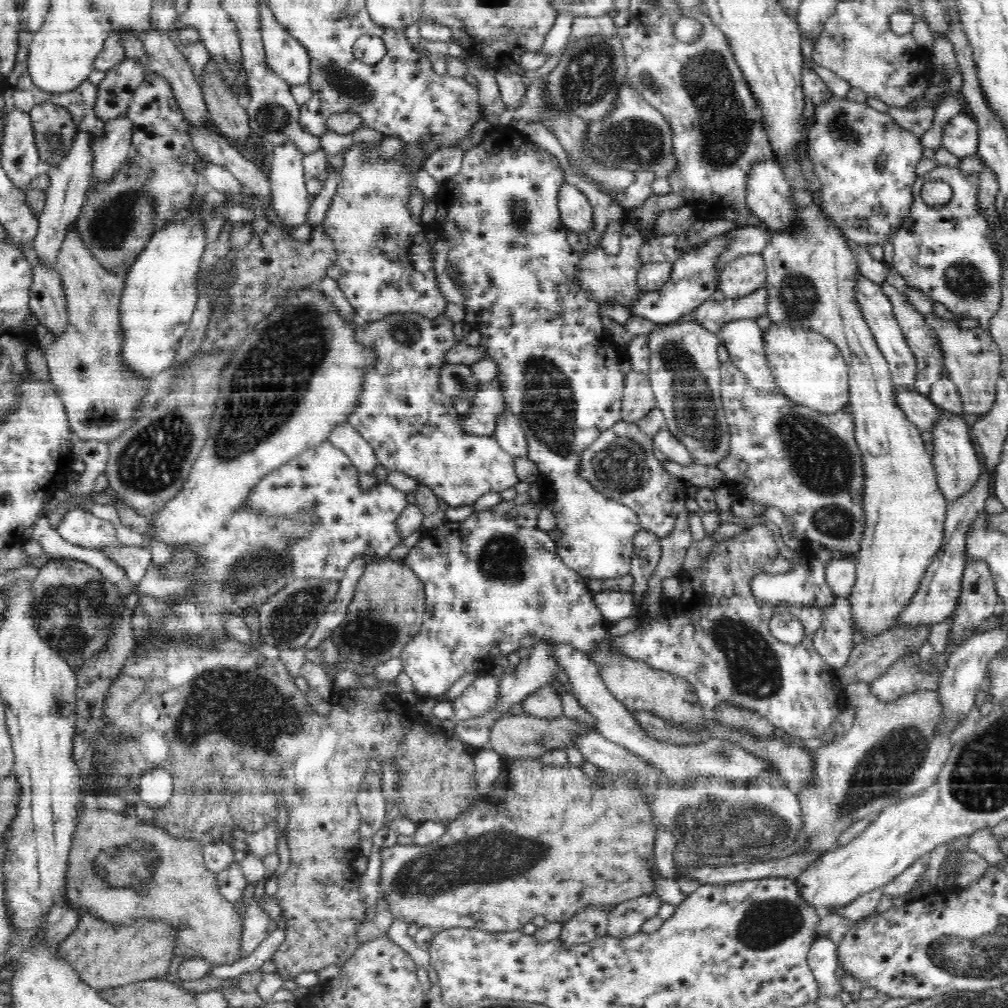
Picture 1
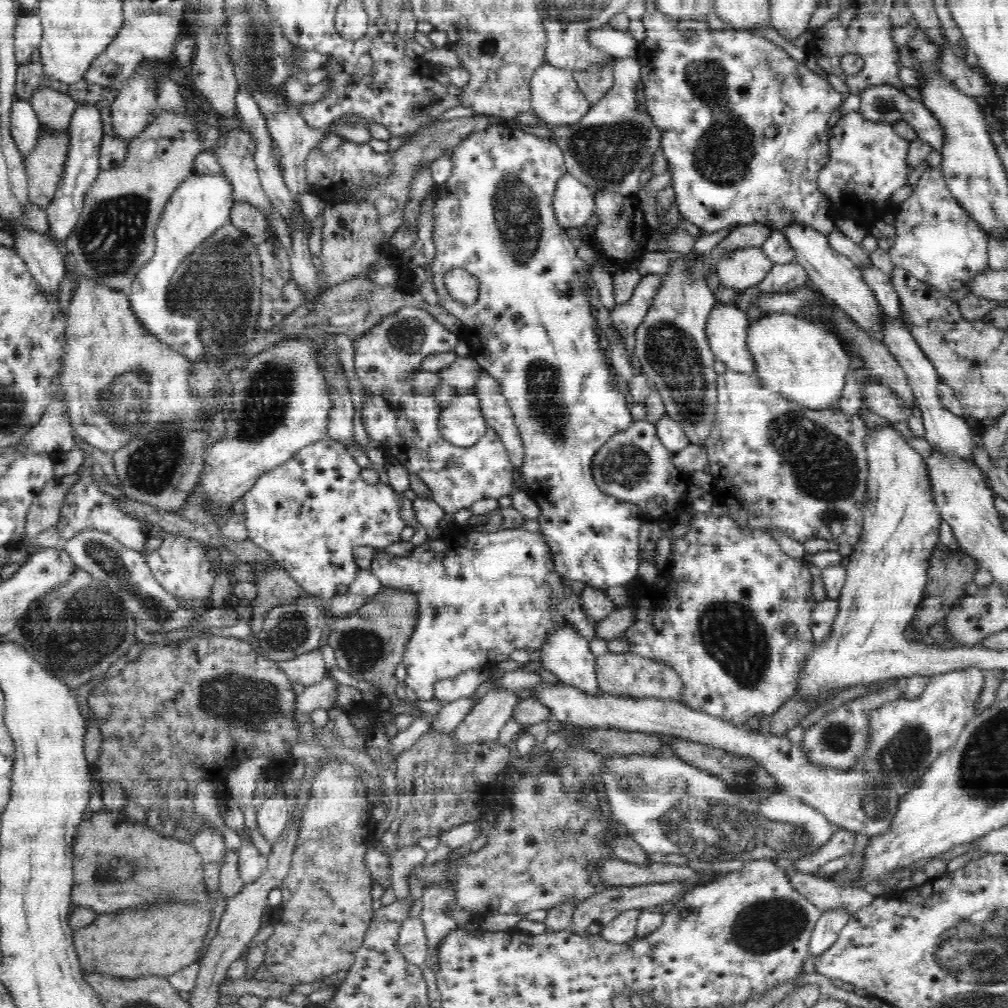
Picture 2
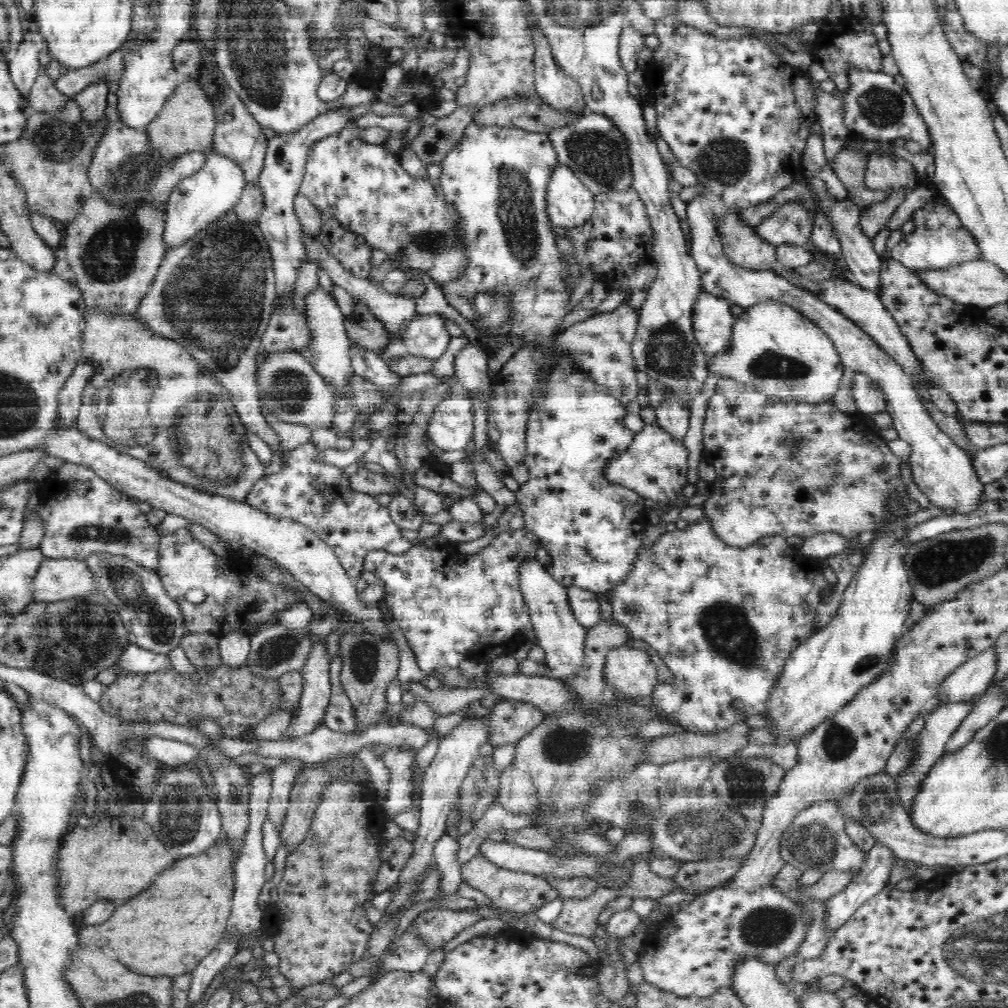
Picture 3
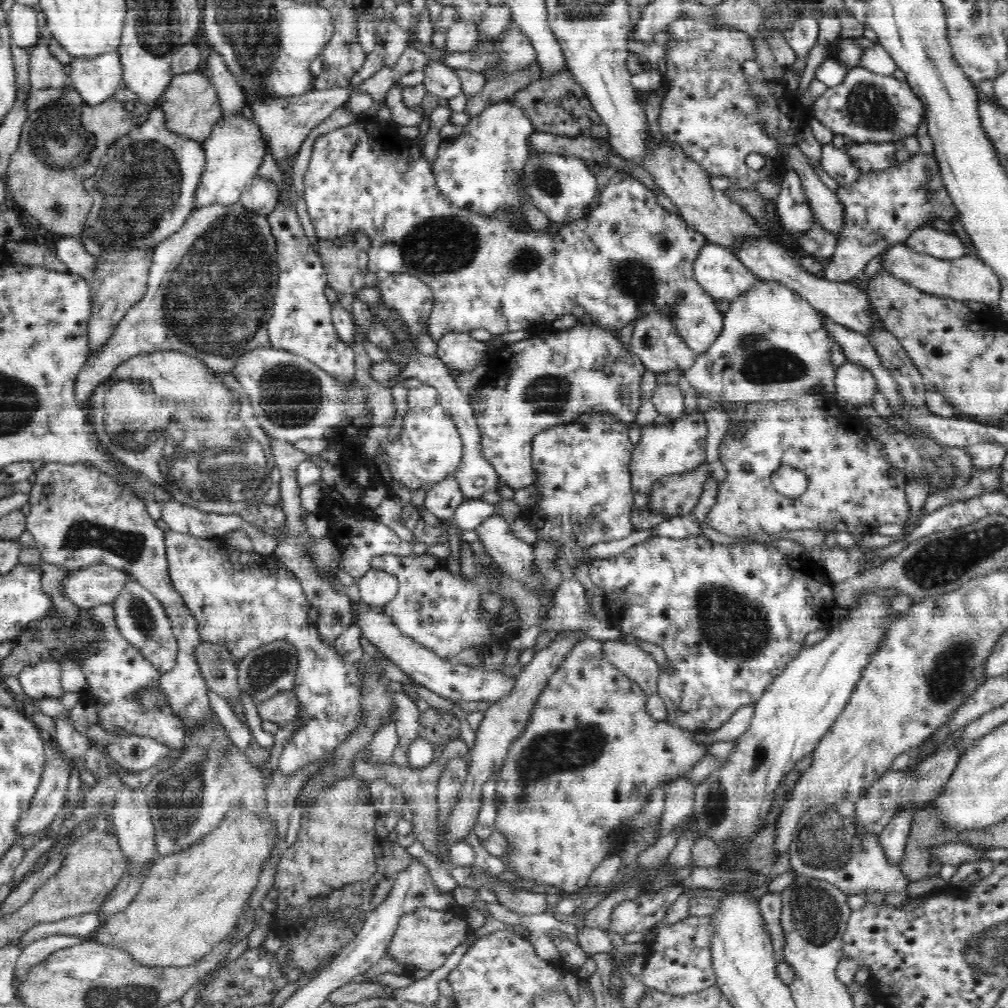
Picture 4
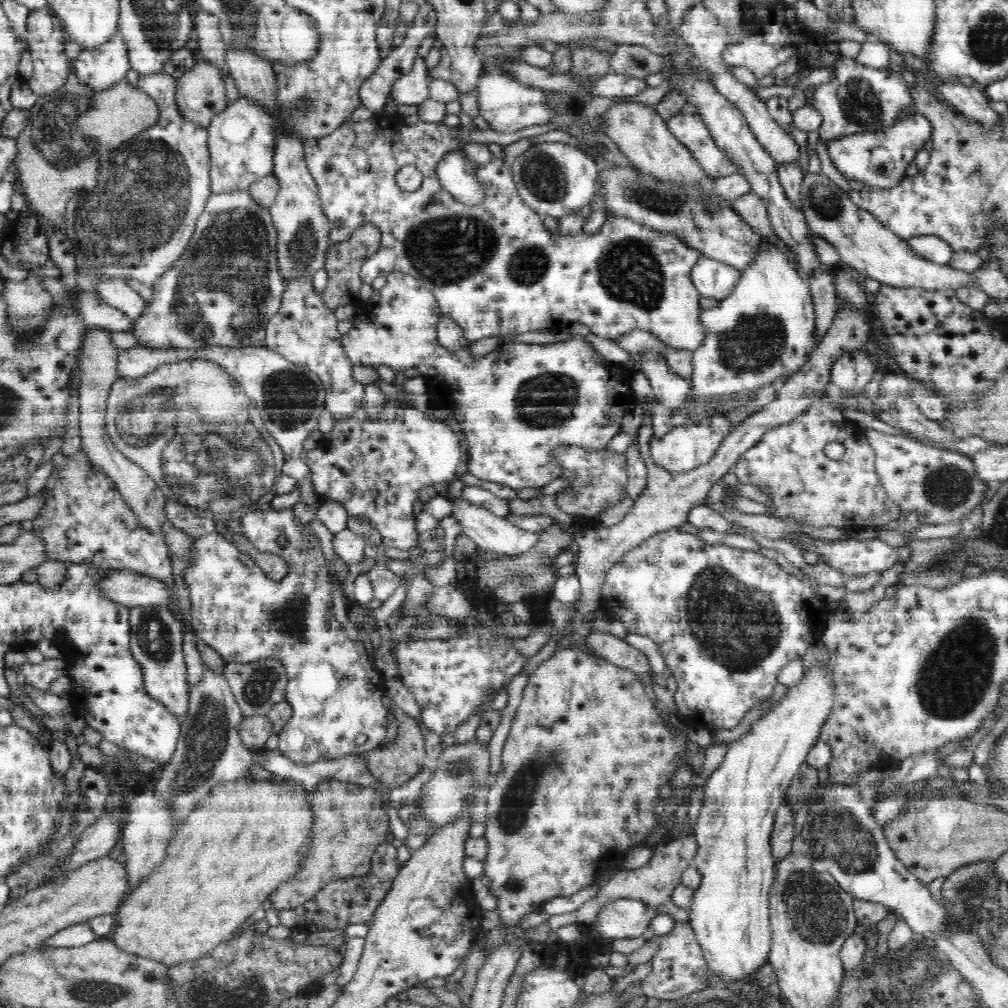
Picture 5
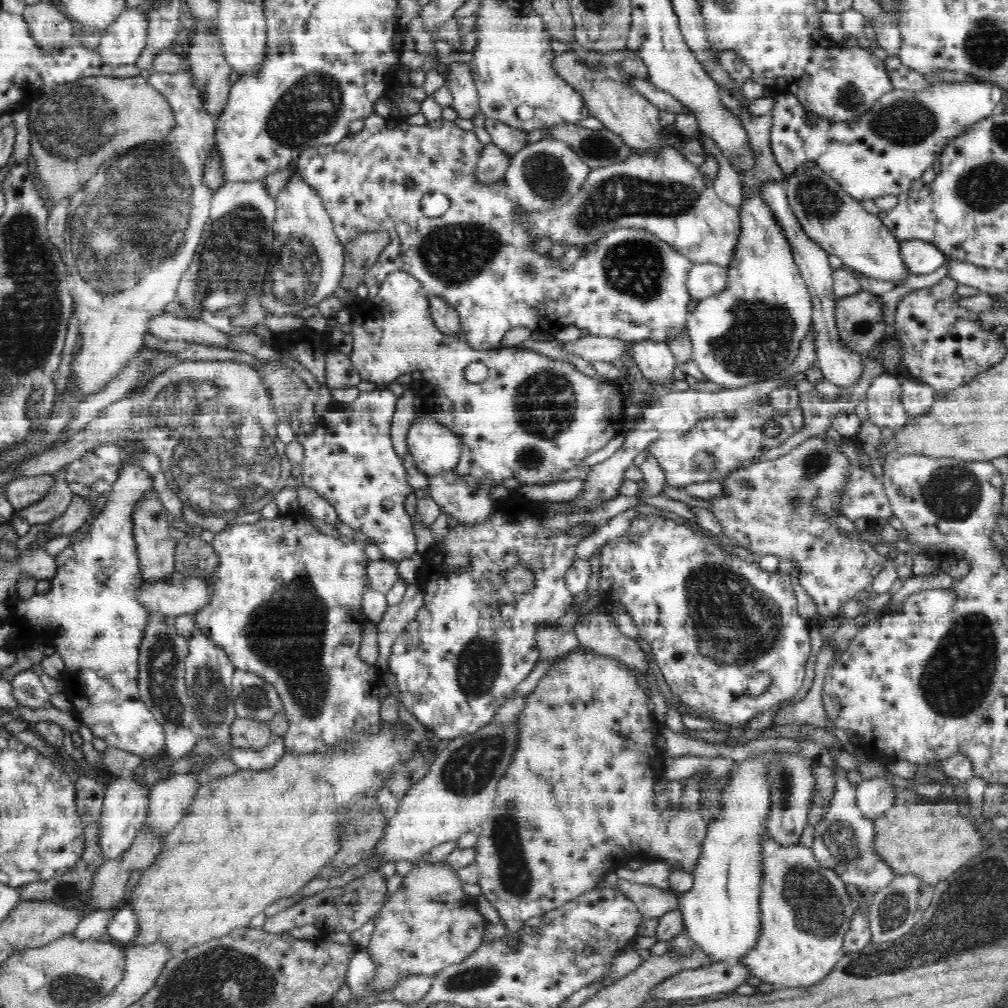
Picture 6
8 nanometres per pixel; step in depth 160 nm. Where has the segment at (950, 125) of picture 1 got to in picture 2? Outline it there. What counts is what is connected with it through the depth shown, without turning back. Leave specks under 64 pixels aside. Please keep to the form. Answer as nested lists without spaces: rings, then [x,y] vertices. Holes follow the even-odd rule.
[[[887,83],[868,85],[860,92],[860,99],[862,99],[862,104],[860,104],[857,114],[860,114],[865,122],[888,123],[889,126],[892,126],[897,120],[905,120],[916,131],[918,139],[930,144],[934,151],[941,150],[941,146],[944,144],[944,131],[941,130],[940,123],[933,118],[932,112],[924,104],[916,99],[911,99],[895,85]]]

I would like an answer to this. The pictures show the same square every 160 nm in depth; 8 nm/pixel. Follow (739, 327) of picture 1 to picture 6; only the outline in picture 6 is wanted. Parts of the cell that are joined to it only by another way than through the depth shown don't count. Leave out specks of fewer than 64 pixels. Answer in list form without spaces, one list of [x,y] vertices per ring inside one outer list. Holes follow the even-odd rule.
[[[374,114],[364,119],[364,127],[361,132],[348,133],[346,138],[340,143],[335,145],[328,145],[316,147],[314,149],[306,149],[303,154],[296,158],[296,168],[300,179],[309,185],[310,188],[316,190],[317,195],[321,197],[322,204],[324,204],[325,211],[331,217],[333,223],[333,230],[340,242],[345,245],[350,243],[356,235],[370,235],[370,234],[384,234],[388,235],[389,241],[386,244],[384,251],[380,254],[378,261],[374,266],[366,271],[363,283],[366,287],[380,286],[384,279],[391,275],[392,272],[402,271],[412,275],[421,286],[425,288],[429,295],[442,296],[452,308],[456,309],[460,318],[461,332],[468,343],[468,346],[476,350],[494,350],[501,347],[500,341],[504,338],[504,334],[512,328],[525,327],[533,331],[541,329],[545,330],[548,326],[553,325],[554,332],[566,326],[574,326],[578,330],[588,329],[590,334],[600,337],[612,337],[615,339],[624,340],[629,343],[636,343],[642,340],[654,340],[670,342],[676,339],[687,331],[688,323],[688,304],[690,298],[688,294],[688,287],[686,286],[687,274],[692,269],[693,262],[680,255],[674,248],[671,248],[667,242],[660,240],[652,232],[644,229],[634,228],[616,228],[606,235],[592,247],[590,253],[586,256],[578,256],[578,260],[570,266],[570,270],[562,268],[561,260],[555,262],[549,254],[538,254],[536,248],[526,247],[525,236],[522,233],[522,227],[516,223],[516,202],[509,200],[507,196],[508,186],[506,179],[500,179],[492,182],[490,186],[483,186],[483,184],[476,179],[476,162],[480,156],[480,152],[484,150],[485,145],[478,141],[474,131],[463,130],[458,127],[456,123],[446,121],[445,119],[438,119],[437,121],[428,122],[424,125],[408,125],[408,130],[396,130],[392,128],[392,118],[382,117],[379,114]],[[412,180],[415,183],[414,189],[406,189],[406,181]],[[424,194],[444,194],[450,200],[450,207],[448,211],[440,217],[429,218],[422,215],[420,211],[420,198]]]

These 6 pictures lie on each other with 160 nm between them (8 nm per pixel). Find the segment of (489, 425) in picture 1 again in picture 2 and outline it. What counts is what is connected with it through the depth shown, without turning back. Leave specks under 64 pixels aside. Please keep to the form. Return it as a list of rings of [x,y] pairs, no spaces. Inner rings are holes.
[[[457,392],[450,404],[441,409],[437,426],[441,438],[457,447],[471,447],[489,429],[480,409],[480,397],[474,392]]]

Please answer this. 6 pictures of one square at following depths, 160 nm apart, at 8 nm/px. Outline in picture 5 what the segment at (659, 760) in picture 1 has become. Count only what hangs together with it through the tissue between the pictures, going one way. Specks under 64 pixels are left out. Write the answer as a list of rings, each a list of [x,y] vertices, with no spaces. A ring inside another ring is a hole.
[[[461,496],[459,499],[451,499],[454,504],[454,512],[452,515],[457,518],[461,525],[461,532],[469,536],[478,548],[486,552],[496,552],[496,554],[506,554],[514,557],[515,555],[524,554],[530,550],[536,542],[539,541],[538,535],[535,532],[524,530],[508,522],[505,517],[498,516],[486,508],[468,504]]]

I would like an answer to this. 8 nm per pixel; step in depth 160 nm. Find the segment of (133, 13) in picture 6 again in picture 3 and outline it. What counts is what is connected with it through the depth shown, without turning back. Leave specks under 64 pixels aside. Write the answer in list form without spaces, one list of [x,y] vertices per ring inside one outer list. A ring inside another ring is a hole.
[[[98,78],[96,82],[92,82],[82,92],[72,96],[76,104],[82,108],[82,113],[86,121],[95,121],[105,116],[104,112],[106,112],[109,87],[103,78]]]

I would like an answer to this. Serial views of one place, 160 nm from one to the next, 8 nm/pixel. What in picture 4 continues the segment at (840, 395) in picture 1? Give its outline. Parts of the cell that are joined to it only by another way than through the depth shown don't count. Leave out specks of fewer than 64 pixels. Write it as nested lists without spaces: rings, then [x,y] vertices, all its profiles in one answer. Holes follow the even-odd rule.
[[[759,279],[755,283],[745,289],[736,299],[733,299],[727,312],[722,314],[724,320],[724,329],[721,334],[713,341],[710,348],[706,352],[696,354],[693,365],[684,372],[685,377],[688,379],[697,392],[697,396],[704,396],[707,400],[713,402],[726,401],[730,403],[745,403],[746,401],[752,403],[762,403],[764,401],[787,401],[790,399],[800,399],[802,396],[811,395],[814,388],[822,386],[827,391],[828,398],[836,393],[836,370],[837,366],[830,361],[830,345],[831,341],[827,331],[824,329],[823,318],[818,310],[816,310],[806,298],[802,297],[798,291],[780,283],[776,280],[763,280]]]

